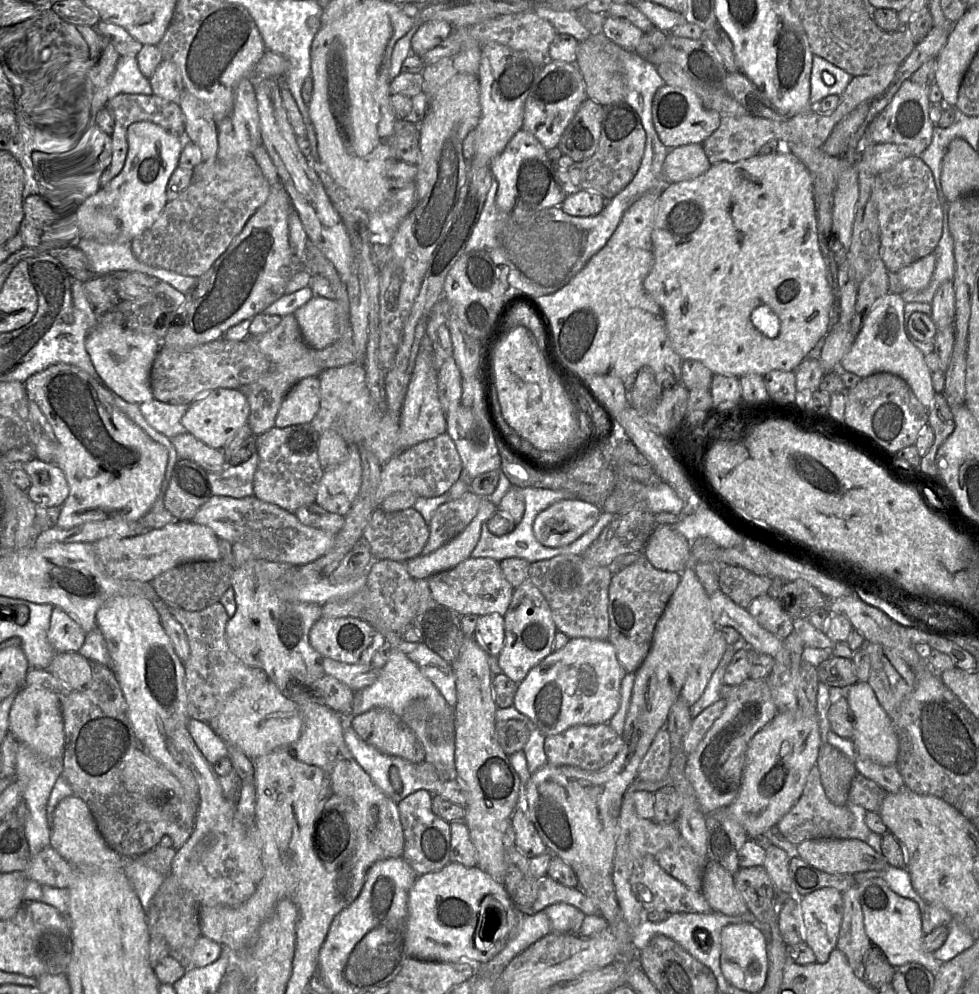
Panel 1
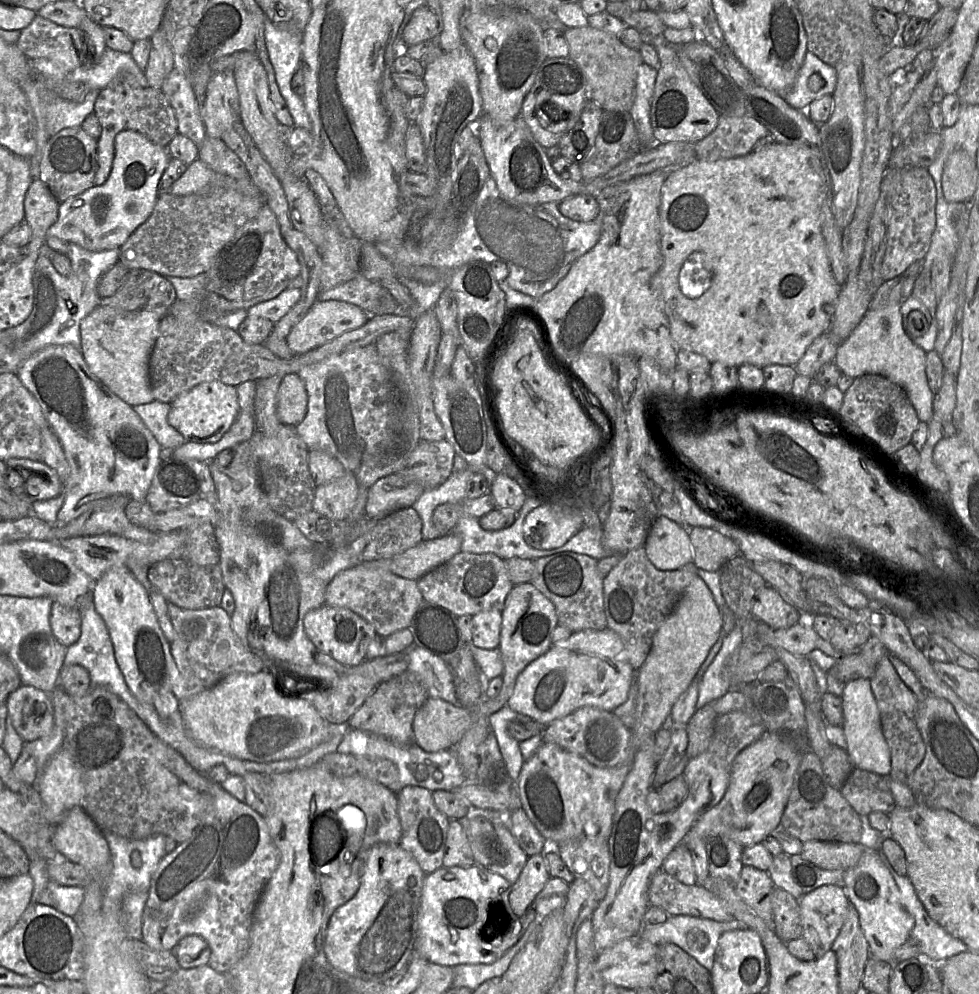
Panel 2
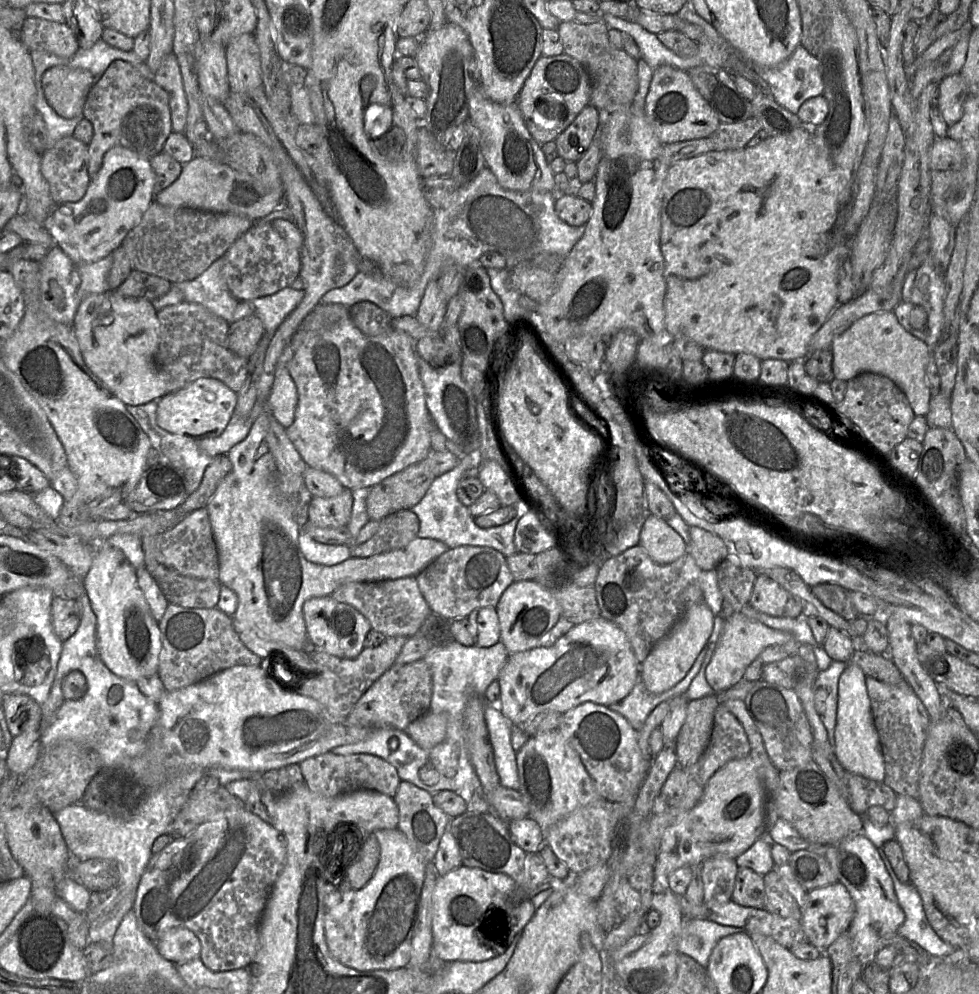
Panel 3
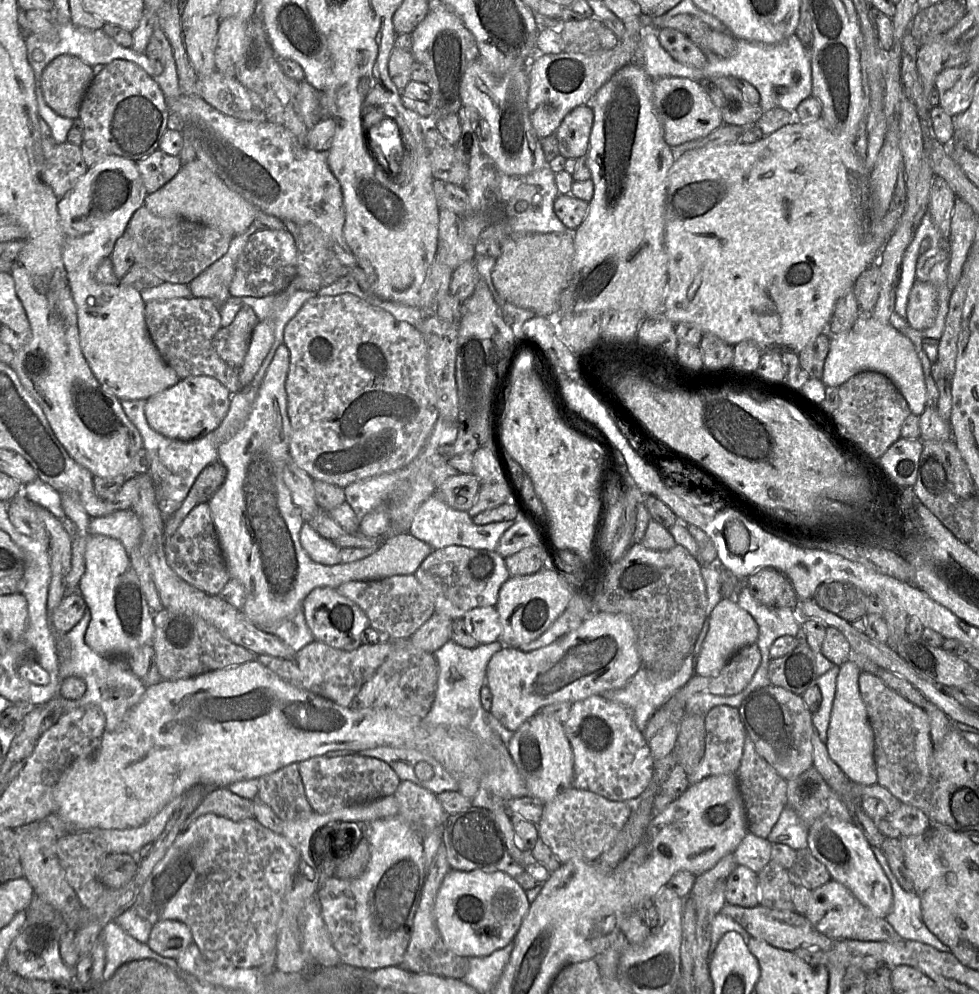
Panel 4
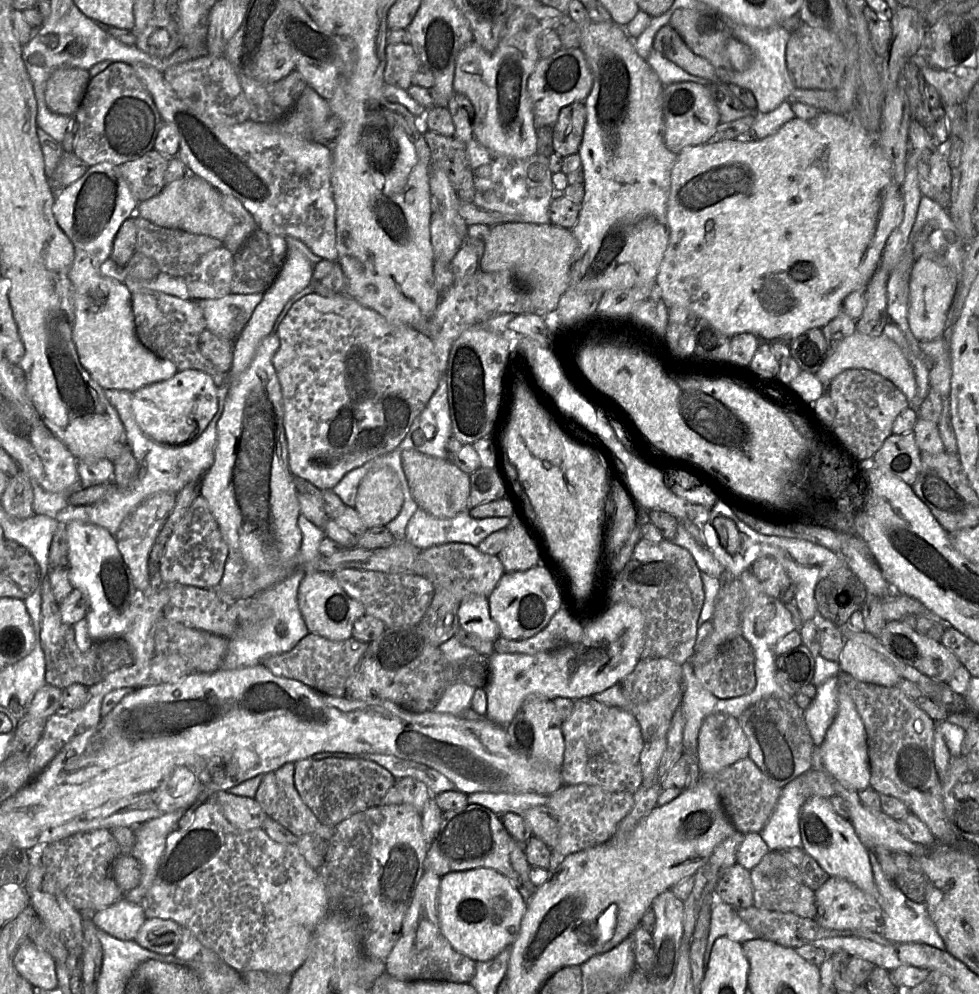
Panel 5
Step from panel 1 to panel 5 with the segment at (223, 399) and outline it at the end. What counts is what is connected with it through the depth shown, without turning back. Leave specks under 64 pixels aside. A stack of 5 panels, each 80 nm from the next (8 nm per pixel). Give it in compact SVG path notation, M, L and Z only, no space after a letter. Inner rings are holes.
M178 371L170 379L147 385L132 393L131 408L141 431L152 440L179 446L193 443L218 410L218 389L213 378L201 371Z

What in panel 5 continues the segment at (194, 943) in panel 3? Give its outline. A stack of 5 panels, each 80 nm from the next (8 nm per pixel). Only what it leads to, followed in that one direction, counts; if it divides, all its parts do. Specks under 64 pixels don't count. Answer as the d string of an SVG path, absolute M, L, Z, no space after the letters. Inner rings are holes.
M146 918L134 941L161 955L173 955L182 939L183 927L170 919Z

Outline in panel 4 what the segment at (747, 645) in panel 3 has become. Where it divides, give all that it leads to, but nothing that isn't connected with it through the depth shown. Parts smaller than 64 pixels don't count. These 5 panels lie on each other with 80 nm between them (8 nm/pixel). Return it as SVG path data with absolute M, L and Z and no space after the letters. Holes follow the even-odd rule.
M723 598L709 617L710 627L695 665L695 673L703 677L716 676L741 648L756 643L759 628L754 618L735 599Z

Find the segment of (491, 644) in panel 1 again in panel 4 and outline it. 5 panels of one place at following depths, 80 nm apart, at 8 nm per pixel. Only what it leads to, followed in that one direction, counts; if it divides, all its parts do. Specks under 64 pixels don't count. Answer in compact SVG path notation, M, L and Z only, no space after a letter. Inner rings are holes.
M495 606L473 608L464 614L462 619L479 644L488 644L499 640L501 625Z

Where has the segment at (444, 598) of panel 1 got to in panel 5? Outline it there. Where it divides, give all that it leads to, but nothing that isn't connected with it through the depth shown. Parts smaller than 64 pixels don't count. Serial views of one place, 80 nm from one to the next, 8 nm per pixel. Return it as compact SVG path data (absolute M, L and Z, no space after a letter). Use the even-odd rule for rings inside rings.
M448 543L420 551L411 571L428 579L434 589L446 589L457 601L468 595L488 597L505 573L497 556L482 553L477 547L464 543Z

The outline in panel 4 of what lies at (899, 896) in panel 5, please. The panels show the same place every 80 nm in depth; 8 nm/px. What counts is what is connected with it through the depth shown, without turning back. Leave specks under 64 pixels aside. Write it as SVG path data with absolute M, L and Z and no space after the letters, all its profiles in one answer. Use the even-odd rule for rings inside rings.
M888 876L893 893L893 903L885 920L904 939L928 944L939 951L951 952L924 924L921 902L915 892L901 888L894 876Z

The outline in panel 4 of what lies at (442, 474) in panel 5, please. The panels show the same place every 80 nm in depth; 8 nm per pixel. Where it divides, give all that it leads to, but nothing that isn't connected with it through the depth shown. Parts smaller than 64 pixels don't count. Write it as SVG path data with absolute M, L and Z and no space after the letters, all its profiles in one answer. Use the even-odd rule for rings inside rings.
M458 473L437 486L436 494L451 508L468 511L474 504L480 481L474 474Z

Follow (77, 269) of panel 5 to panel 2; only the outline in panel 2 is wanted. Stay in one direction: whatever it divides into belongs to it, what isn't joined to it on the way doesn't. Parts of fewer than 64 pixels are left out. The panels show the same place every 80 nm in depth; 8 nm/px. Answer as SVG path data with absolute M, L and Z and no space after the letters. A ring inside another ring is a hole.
M133 130L120 132L115 138L114 146L114 159L108 179L103 184L93 185L82 194L60 203L58 218L46 232L39 249L45 245L49 236L59 238L68 244L76 244L89 251L119 248L149 218L159 196L159 181L171 157L166 147L152 143L143 134ZM99 305L80 323L80 352L90 371L116 396L131 407L154 400L149 383L149 359L158 337L160 317L149 311L127 314L112 307Z

